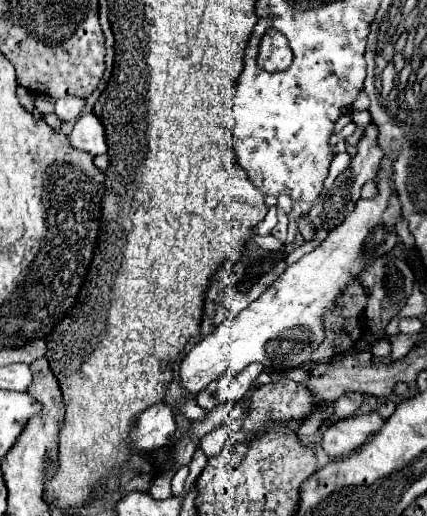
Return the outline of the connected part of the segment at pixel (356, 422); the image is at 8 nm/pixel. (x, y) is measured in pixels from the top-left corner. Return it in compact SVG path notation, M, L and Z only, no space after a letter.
M371 410L369 414L359 414L339 420L325 430L321 446L327 452L327 456L335 458L347 456L353 450L361 448L383 424L385 420L375 410Z

